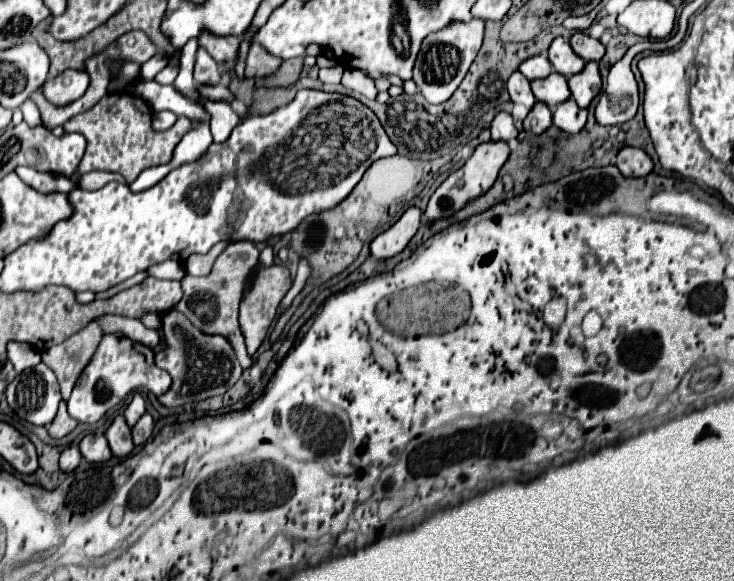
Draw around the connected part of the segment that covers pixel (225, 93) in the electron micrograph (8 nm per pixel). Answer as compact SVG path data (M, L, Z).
M202 85L198 87L200 97L207 100L218 101L225 100L228 103L232 103L235 99L234 95L226 87L220 85L210 86Z

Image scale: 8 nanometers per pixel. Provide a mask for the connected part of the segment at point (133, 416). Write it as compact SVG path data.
M135 394L133 400L131 400L131 404L129 404L127 410L125 410L125 420L127 420L127 424L133 428L133 424L137 424L137 420L139 420L143 414L145 414L145 402L143 402L141 394Z

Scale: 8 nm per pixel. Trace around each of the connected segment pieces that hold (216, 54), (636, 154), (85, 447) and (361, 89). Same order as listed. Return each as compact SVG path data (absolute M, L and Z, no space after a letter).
M203 30L199 36L199 46L203 46L217 62L233 62L239 50L237 36L217 36L209 30Z
M627 146L617 154L617 168L621 170L623 176L643 178L653 172L653 162L641 148Z
M87 434L81 440L81 454L87 462L107 462L111 460L111 450L109 444L105 440L105 436L101 434Z
M345 70L341 84L349 90L355 90L355 92L367 96L369 100L375 100L377 94L379 94L375 82L371 78L367 78L361 70Z

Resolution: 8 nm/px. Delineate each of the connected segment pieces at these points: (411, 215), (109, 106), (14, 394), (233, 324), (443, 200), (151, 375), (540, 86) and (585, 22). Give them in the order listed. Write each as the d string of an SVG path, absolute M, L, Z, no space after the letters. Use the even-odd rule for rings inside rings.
M417 206L407 208L407 212L399 218L399 222L395 222L389 230L379 234L371 242L371 256L379 260L387 260L399 254L409 244L409 240L415 236L417 228L421 226L421 214L423 212Z
M111 94L109 98L101 98L101 102L95 104L93 110L77 114L71 120L67 120L63 126L65 132L83 134L87 140L85 156L77 166L75 174L71 176L73 184L77 186L81 176L93 170L119 172L127 184L133 184L133 180L145 168L153 168L157 164L169 164L175 146L193 128L193 122L189 118L179 116L177 124L169 128L169 132L153 132L151 120L153 120L151 106L133 94Z
M45 364L19 374L5 394L13 412L35 426L49 426L61 402L57 378Z
M257 248L253 250L253 260L251 260L251 256L249 256L249 260L247 258L239 260L239 258L241 256L225 256L225 254L219 256L207 278L195 278L191 274L185 274L185 278L181 280L183 300L181 300L181 304L177 304L171 310L181 310L191 320L191 324L197 326L203 334L227 338L231 348L237 354L241 368L247 370L253 364L253 360L247 356L247 350L245 350L243 334L241 334L239 322L237 322L237 310L239 310L239 300L241 300L241 294L243 294L245 280L249 278L249 274L259 264L259 250Z
M489 142L489 144L481 144L477 146L477 150L473 152L473 156L465 162L465 166L457 172L453 172L431 196L429 206L425 210L425 218L427 224L435 224L437 220L451 220L459 210L463 210L469 202L477 200L481 194L485 194L487 190L491 190L491 186L495 184L501 166L505 164L509 156L509 146L507 144L497 144L497 142Z
M107 334L101 340L99 350L95 352L91 364L85 368L85 372L77 380L77 384L71 392L71 398L67 402L67 408L69 408L71 418L75 418L77 422L95 424L113 406L119 406L137 388L145 388L145 390L153 392L155 396L161 396L169 390L169 374L155 366L151 348L137 344L129 338L117 340L113 334Z
M551 72L545 80L535 80L535 82L531 82L531 88L533 88L535 98L537 98L539 102L547 104L551 110L571 98L567 78L563 78L563 76L557 74L557 72Z
M593 10L593 12L587 14L587 16L569 16L569 18L563 22L563 26L569 28L569 30L573 30L573 32L583 32L583 30L587 30L587 28L593 24L595 16L597 16L597 10Z

